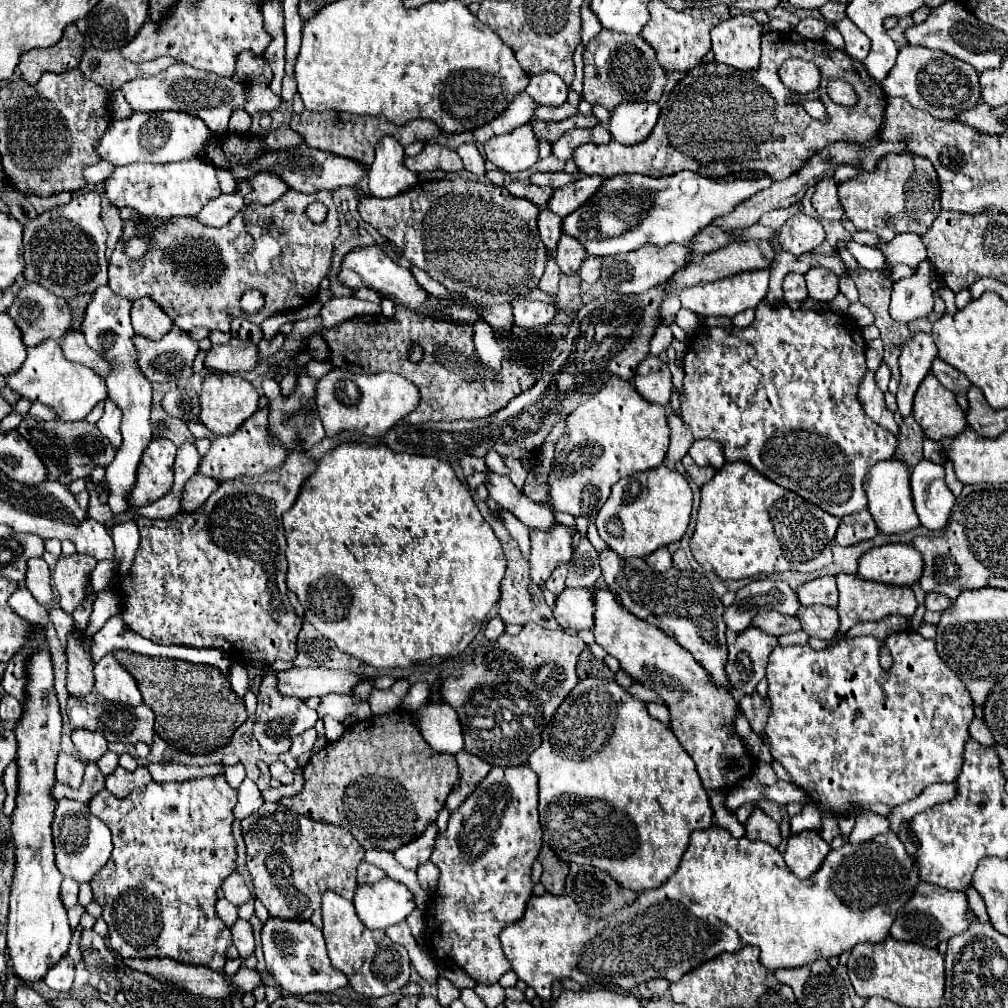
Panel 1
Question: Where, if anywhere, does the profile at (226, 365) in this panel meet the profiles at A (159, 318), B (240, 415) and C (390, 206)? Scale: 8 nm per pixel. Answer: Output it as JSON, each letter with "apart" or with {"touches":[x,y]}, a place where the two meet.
{"A":"apart","B":{"touches":[224,372]},"C":"apart"}

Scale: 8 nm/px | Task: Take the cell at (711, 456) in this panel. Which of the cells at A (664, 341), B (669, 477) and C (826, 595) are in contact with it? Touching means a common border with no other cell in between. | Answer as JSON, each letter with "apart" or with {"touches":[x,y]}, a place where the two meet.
{"A":"apart","B":"apart","C":"apart"}

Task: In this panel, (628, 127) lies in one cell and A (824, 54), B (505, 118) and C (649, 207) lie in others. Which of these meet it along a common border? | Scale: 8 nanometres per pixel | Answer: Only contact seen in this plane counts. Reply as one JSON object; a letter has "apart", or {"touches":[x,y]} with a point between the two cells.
{"A":{"touches":[644,138]},"B":"apart","C":"apart"}

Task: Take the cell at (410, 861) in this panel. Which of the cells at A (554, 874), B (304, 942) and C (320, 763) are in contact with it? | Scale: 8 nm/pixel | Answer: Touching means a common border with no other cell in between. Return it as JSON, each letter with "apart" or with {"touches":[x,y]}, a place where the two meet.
{"A":"apart","B":"apart","C":{"touches":[415,837]}}

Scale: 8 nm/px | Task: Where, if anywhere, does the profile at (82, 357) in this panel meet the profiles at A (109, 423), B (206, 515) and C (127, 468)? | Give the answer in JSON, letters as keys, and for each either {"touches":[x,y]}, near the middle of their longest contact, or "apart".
{"A":"apart","B":"apart","C":{"touches":[97,351]}}

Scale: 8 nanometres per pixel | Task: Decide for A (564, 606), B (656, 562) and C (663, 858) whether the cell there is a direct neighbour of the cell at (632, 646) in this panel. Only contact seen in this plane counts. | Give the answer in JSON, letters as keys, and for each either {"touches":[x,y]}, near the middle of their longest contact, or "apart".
{"A":{"touches":[593,608]},"B":"apart","C":{"touches":[689,756]}}

